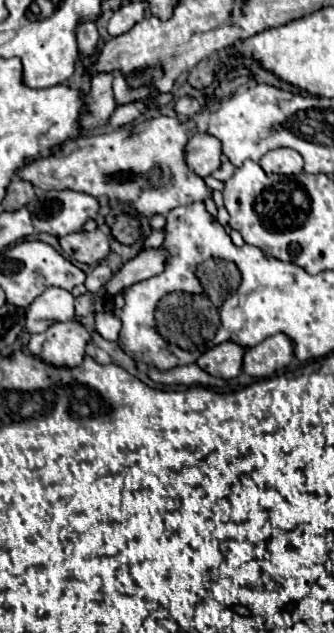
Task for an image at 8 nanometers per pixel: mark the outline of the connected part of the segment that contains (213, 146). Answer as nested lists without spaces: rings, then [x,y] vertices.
[[[194,131],[190,135],[190,143],[186,147],[186,163],[200,177],[208,177],[220,167],[222,143],[214,139],[214,135],[206,135],[206,131]]]

